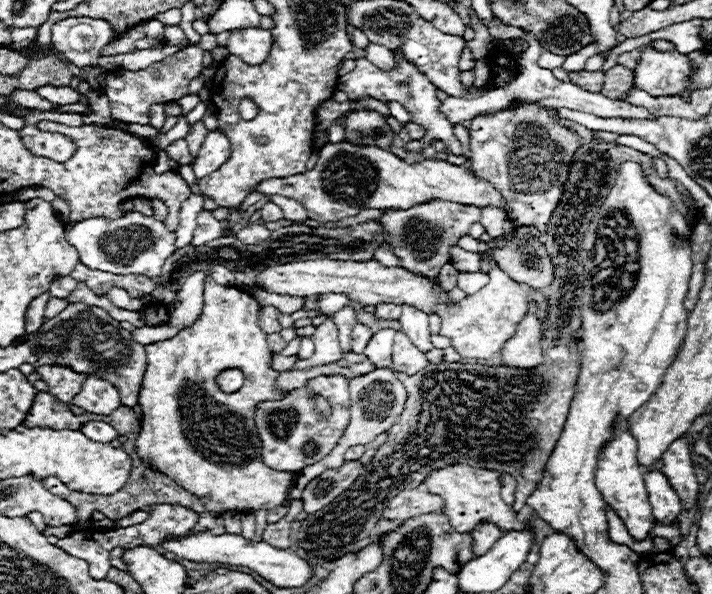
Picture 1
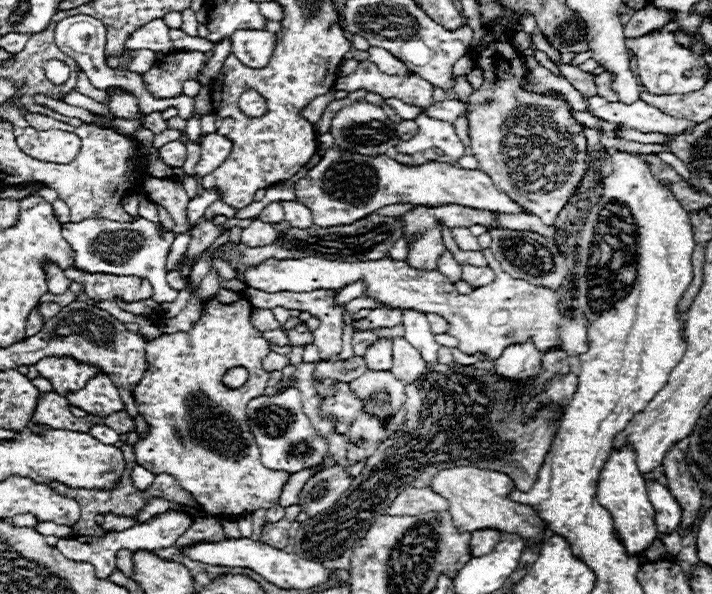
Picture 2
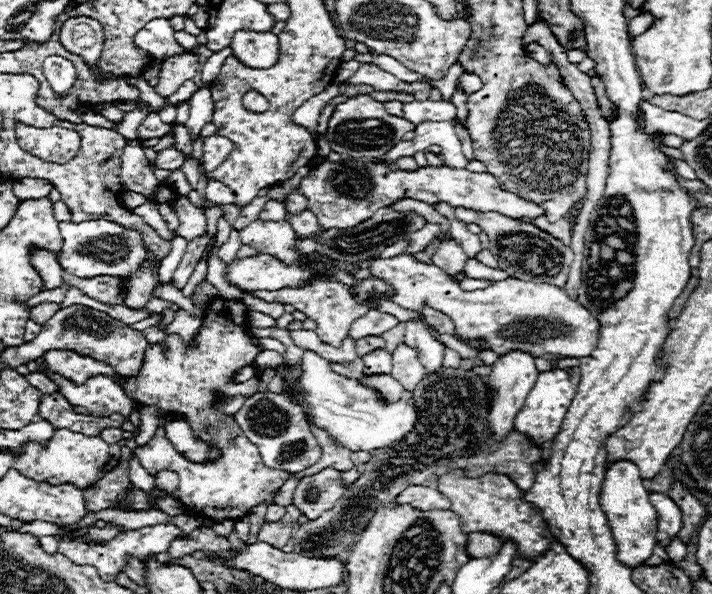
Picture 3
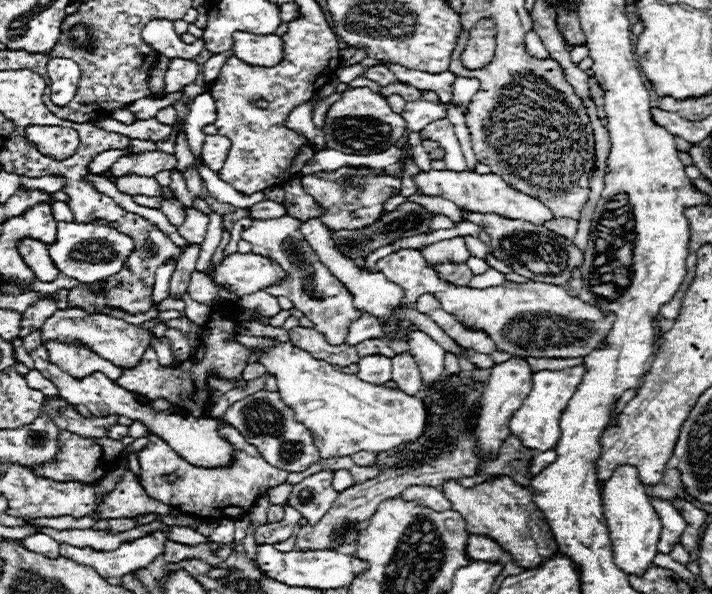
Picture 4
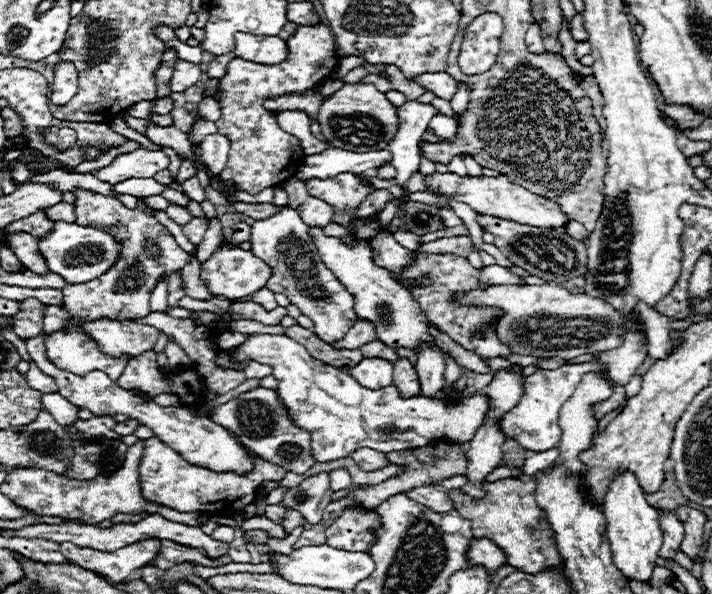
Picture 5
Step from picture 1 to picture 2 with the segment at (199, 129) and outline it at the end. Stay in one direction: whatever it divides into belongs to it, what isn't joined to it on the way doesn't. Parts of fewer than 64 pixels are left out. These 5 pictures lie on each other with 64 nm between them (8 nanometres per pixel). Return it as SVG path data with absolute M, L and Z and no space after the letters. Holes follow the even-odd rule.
M188 142L186 148L188 148L188 154L186 154L186 162L184 162L184 168L182 168L182 170L184 170L188 176L196 176L194 168L196 168L196 164L198 164L198 160L200 160L200 146Z

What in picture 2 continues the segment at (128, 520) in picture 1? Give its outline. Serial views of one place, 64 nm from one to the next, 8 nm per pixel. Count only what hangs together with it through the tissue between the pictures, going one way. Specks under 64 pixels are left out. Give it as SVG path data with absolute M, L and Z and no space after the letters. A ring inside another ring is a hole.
M151 498L145 507L135 517L139 522L145 522L154 515L166 512L168 510L184 511L184 508L174 502L167 501L163 498Z

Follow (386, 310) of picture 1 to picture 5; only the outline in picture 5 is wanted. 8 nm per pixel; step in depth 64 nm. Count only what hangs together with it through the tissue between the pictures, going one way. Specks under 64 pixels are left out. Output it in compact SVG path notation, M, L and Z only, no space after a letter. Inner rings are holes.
M358 320L342 340L332 342L330 346L334 346L334 348L344 348L344 350L358 350L360 346L364 346L366 342L372 342L374 338L376 338L374 326L372 326L370 322Z

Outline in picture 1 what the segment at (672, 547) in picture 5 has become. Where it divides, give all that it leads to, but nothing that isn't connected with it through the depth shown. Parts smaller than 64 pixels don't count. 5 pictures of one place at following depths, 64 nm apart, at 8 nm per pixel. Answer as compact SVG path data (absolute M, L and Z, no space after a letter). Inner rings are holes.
M646 472L646 490L650 490L650 504L654 506L656 522L672 526L682 512L682 504L666 476L662 472Z

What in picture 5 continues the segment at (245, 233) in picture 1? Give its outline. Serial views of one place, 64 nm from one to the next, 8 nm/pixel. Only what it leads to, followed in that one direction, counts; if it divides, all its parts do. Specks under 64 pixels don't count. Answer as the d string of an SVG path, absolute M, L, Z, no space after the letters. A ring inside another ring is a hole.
M284 206L278 214L266 220L256 220L252 224L250 244L254 256L264 260L272 270L272 278L268 280L266 288L288 296L290 304L298 306L300 312L314 322L316 334L324 342L334 342L342 338L350 330L350 326L354 326L354 322L358 320L354 312L354 298L336 280L336 276L322 264L318 248L314 246L308 230L310 226L302 222L298 212L290 206Z

